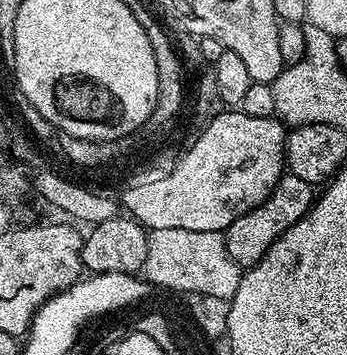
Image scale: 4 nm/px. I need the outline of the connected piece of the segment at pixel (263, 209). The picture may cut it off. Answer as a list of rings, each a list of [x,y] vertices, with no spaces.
[[[281,174],[280,180],[276,182],[276,188],[268,194],[266,201],[262,201],[242,217],[238,217],[238,221],[234,221],[229,225],[227,231],[223,232],[226,253],[230,253],[232,260],[241,269],[247,269],[260,263],[264,254],[274,245],[274,241],[278,237],[282,237],[282,233],[286,233],[286,229],[290,229],[307,215],[313,202],[314,187],[312,185],[292,174]]]

